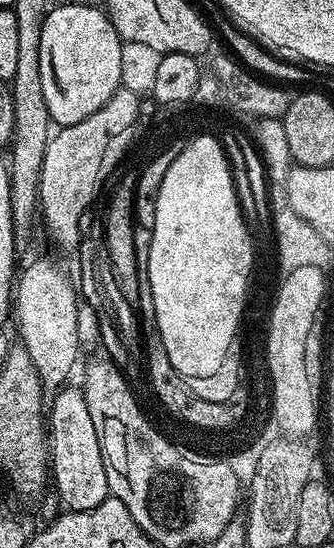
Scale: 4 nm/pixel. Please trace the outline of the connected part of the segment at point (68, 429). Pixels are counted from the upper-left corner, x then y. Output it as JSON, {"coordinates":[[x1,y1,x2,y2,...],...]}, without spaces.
{"coordinates":[[66,385,52,396,53,408,47,411,47,442,51,456,51,487,57,490,65,511,90,511,110,498,107,469,95,437,95,425,80,386]]}

